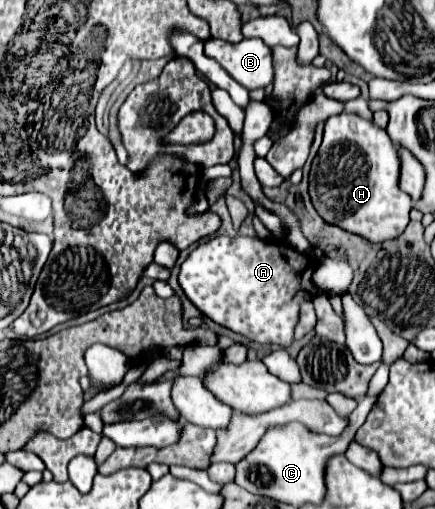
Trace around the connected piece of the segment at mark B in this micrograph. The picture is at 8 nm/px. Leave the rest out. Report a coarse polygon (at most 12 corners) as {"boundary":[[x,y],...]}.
{"boundary":[[210,39],[204,53],[250,91],[274,81],[260,39]]}

